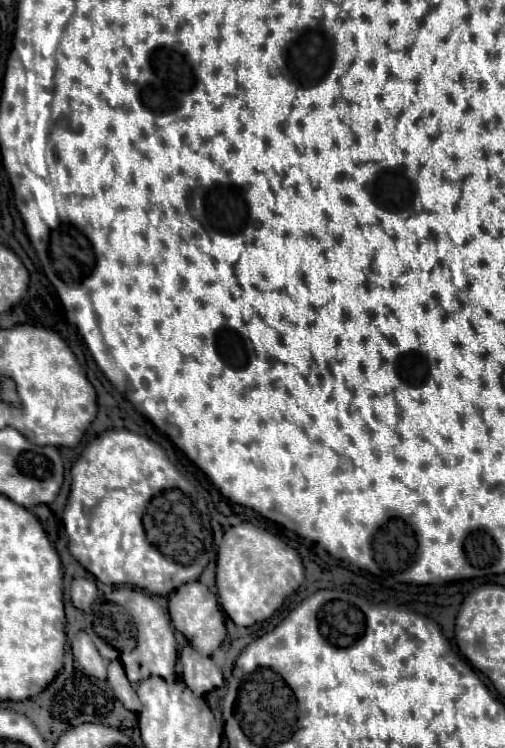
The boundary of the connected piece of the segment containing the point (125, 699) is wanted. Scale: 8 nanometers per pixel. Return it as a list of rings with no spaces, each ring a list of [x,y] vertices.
[[[112,660],[108,664],[108,684],[112,688],[112,692],[116,694],[116,698],[132,712],[140,712],[140,700],[134,692],[134,688],[130,686],[128,678],[126,678],[126,672],[122,670],[122,664],[118,660]]]

